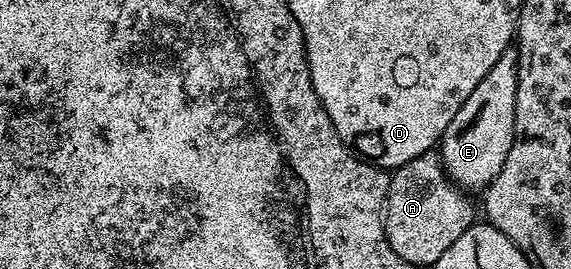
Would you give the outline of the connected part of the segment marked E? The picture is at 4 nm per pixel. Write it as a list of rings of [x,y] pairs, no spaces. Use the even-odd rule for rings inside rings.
[[[513,48],[506,49],[492,71],[476,83],[476,91],[464,99],[464,107],[456,111],[456,119],[448,123],[440,142],[440,156],[446,175],[463,191],[485,190],[504,167],[508,151],[514,142],[514,108],[518,86],[518,55]]]

